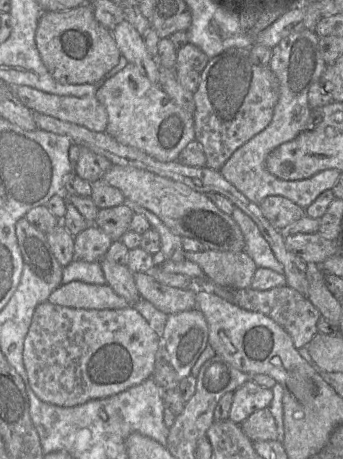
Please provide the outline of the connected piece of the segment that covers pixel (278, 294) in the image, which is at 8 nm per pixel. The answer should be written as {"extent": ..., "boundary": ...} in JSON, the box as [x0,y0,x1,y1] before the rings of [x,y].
{"extent":[232,285,321,350],"boundary":[[[288,285],[264,291],[254,290],[251,287],[234,290],[232,303],[245,310],[262,313],[274,320],[291,336],[297,350],[306,346],[318,333],[317,322],[321,313],[305,296]]]}

